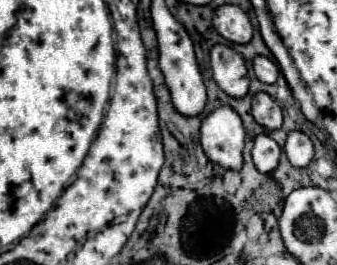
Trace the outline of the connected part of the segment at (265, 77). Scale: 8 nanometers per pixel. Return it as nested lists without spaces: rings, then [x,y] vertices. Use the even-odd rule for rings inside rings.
[[[255,57],[253,71],[255,71],[255,75],[257,75],[257,79],[261,83],[275,83],[277,77],[279,77],[277,65],[271,59],[267,59],[267,57]]]

